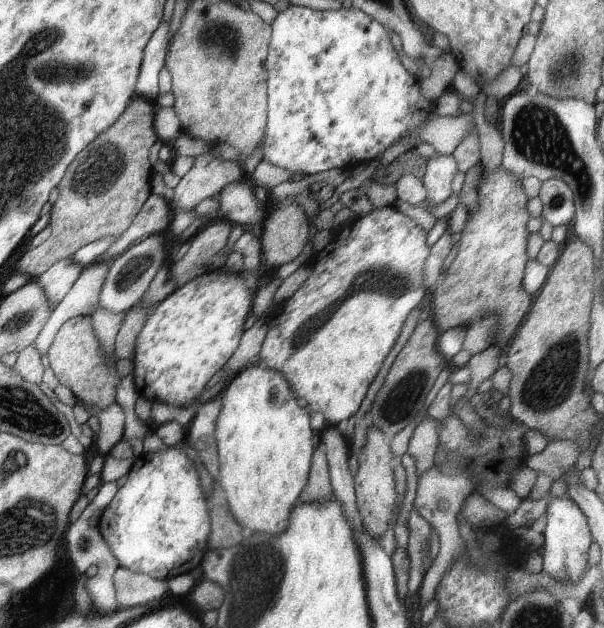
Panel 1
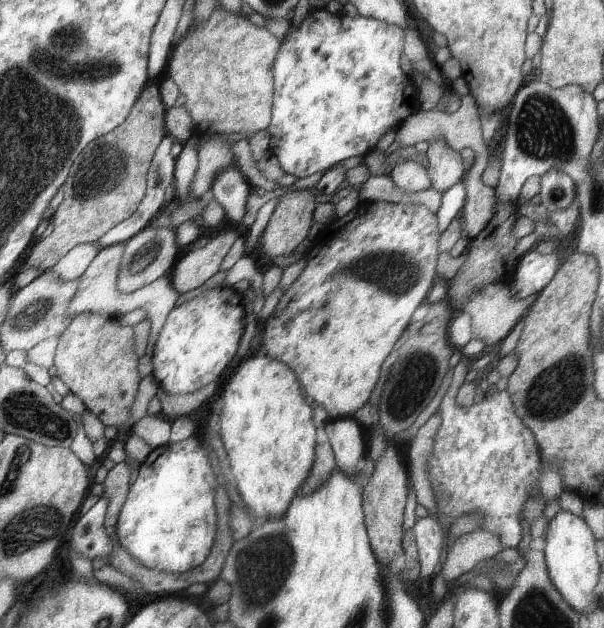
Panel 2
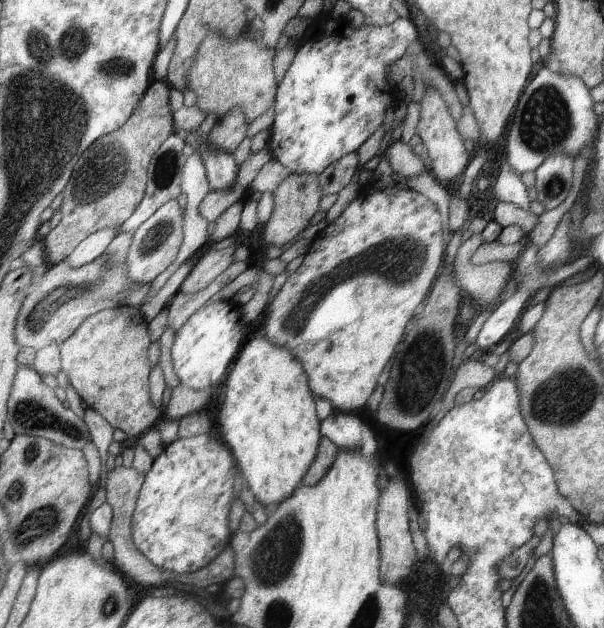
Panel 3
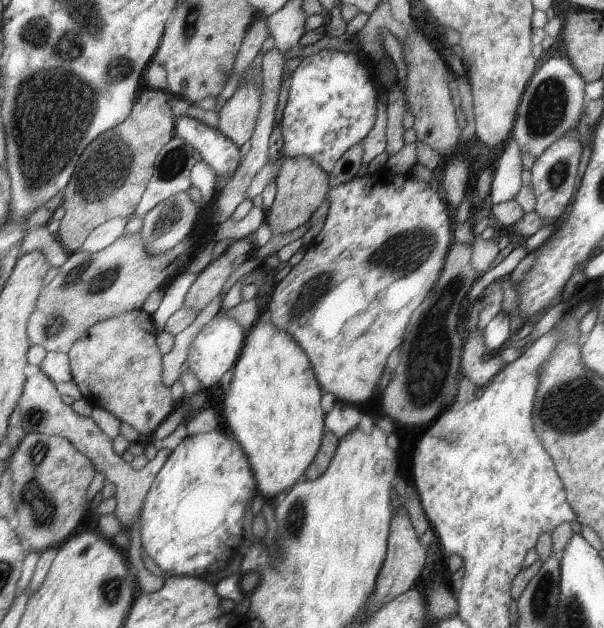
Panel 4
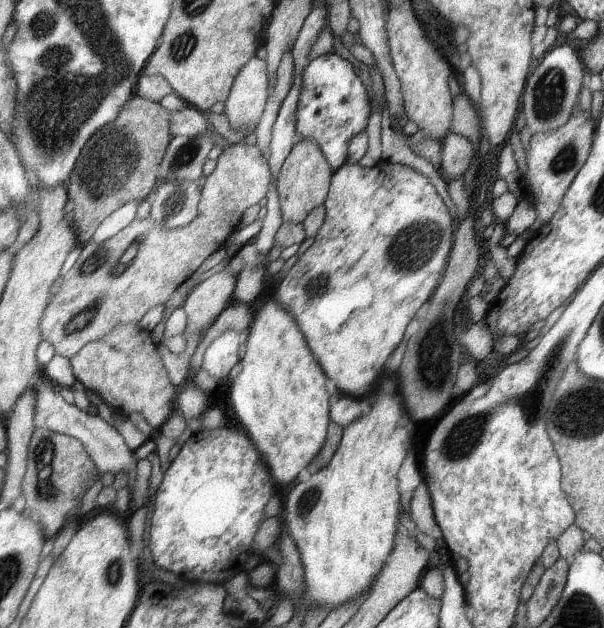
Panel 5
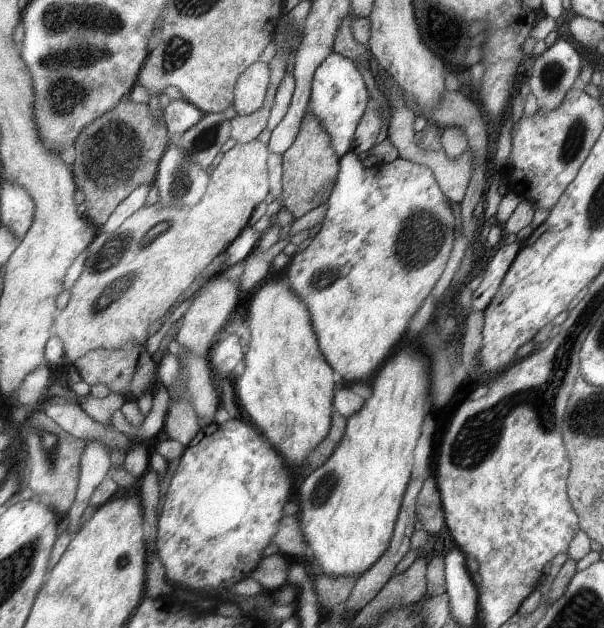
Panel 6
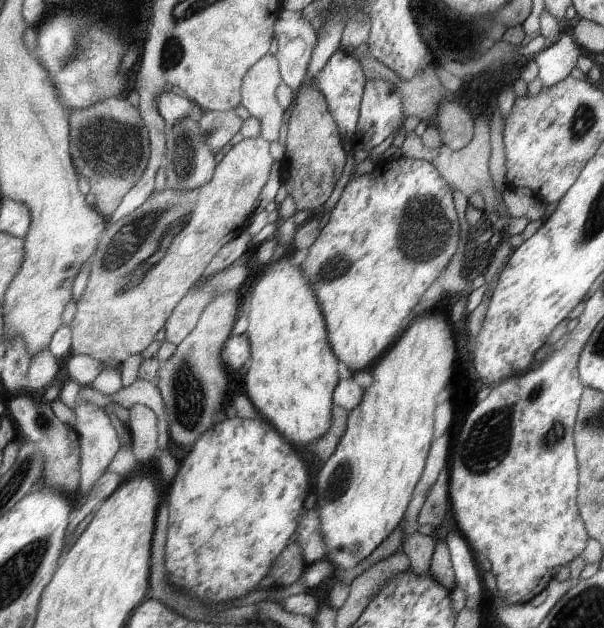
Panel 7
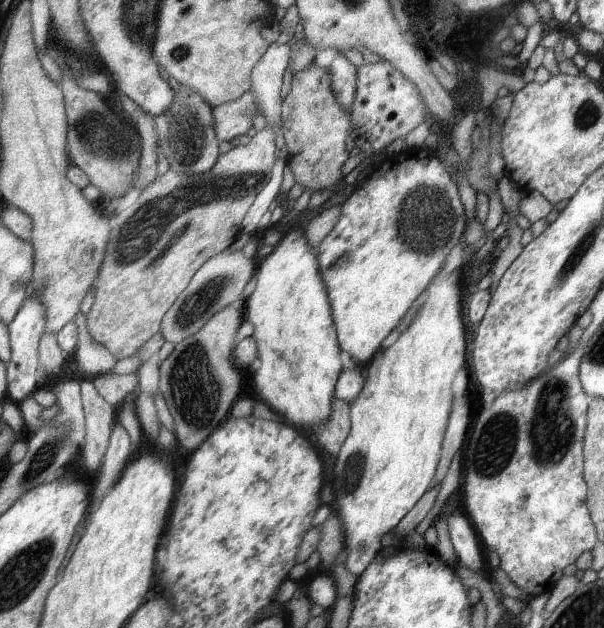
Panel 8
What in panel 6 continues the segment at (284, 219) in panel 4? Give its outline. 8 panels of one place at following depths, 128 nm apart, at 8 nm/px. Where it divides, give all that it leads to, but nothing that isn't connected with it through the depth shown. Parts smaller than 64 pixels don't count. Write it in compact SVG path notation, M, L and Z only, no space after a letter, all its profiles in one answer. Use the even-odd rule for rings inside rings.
M309 112L303 114L299 130L293 144L281 155L281 207L285 208L294 219L303 216L311 208L327 202L329 190L333 188L335 174L340 172L340 158L332 148L332 140L315 116Z

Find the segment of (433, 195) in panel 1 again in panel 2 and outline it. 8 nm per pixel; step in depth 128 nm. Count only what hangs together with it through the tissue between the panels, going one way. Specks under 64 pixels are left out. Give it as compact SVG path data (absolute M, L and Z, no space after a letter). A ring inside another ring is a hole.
M433 140L428 143L425 154L426 172L431 189L442 193L455 184L456 180L463 179L466 171L463 170L459 151L447 148L441 140Z

